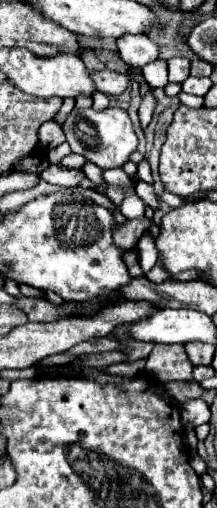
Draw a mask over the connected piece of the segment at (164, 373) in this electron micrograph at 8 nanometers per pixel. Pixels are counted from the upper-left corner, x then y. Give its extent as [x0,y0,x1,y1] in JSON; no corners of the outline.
[146,344,192,382]

